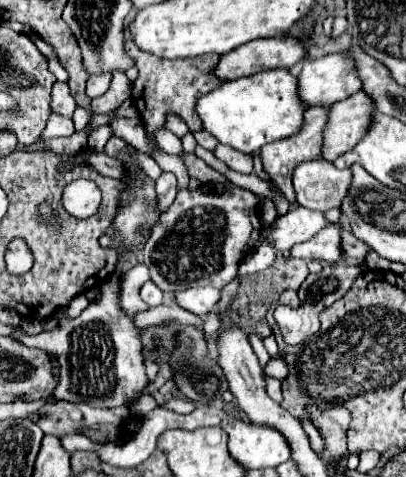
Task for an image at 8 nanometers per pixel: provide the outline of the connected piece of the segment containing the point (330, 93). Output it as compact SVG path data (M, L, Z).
M332 53L314 61L306 59L298 75L298 97L306 107L330 107L354 95L360 87L362 83L348 53Z

